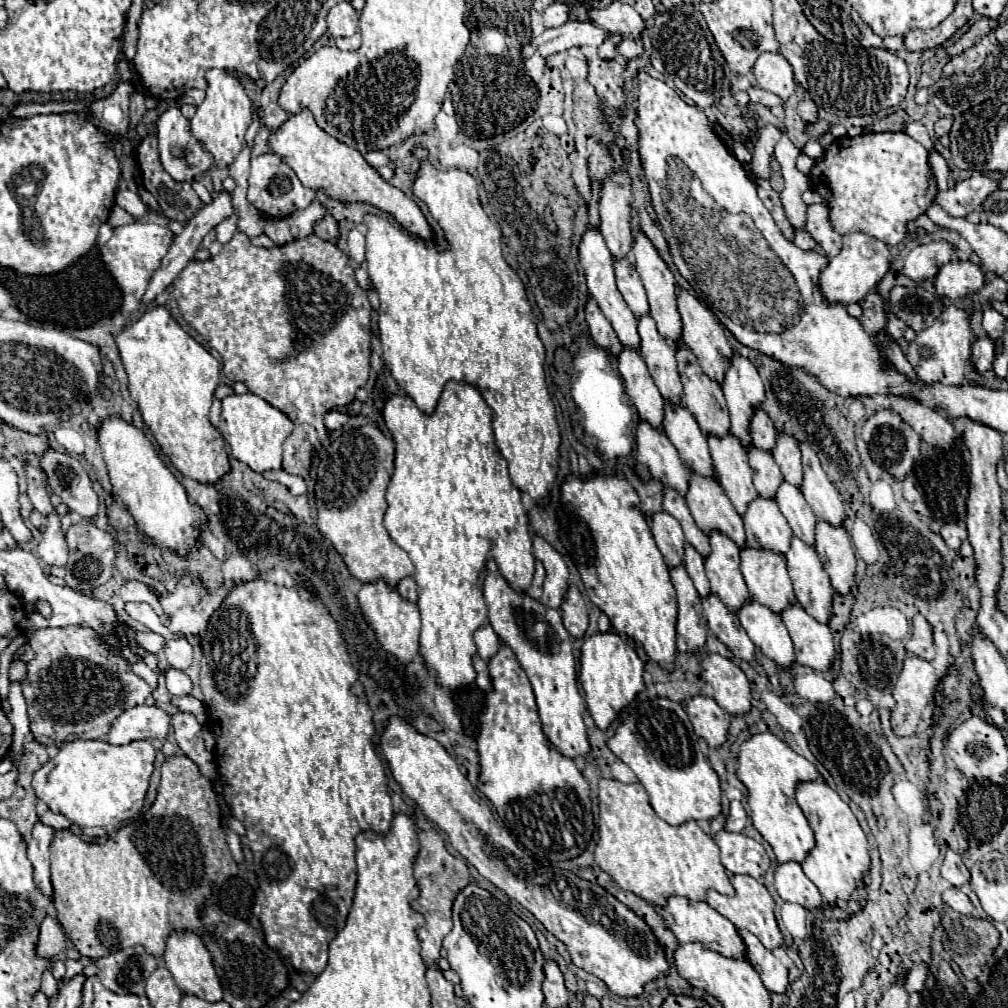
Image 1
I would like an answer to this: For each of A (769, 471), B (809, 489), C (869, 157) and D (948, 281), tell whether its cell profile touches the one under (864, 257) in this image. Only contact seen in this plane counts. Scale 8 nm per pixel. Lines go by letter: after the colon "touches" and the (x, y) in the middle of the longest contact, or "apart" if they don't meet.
A: apart
B: apart
C: touches (870, 236)
D: apart

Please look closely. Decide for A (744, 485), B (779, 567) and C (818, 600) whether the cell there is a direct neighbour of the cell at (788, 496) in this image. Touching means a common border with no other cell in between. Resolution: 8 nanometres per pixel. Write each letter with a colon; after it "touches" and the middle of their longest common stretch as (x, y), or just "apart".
A: apart
B: apart
C: touches (802, 541)

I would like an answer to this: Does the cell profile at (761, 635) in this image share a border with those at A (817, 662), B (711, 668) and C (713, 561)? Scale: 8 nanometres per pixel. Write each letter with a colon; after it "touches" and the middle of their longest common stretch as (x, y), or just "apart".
A: touches (790, 637)
B: apart
C: touches (742, 605)

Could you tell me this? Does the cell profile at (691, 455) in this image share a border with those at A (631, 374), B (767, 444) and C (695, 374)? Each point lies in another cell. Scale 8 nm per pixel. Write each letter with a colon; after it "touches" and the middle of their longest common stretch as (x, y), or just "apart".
A: touches (663, 417)
B: apart
C: touches (695, 420)

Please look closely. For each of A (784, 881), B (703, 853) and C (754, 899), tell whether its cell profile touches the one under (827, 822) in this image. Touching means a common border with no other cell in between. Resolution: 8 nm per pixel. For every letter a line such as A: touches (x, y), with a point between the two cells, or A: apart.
A: touches (813, 883)
B: apart
C: apart

